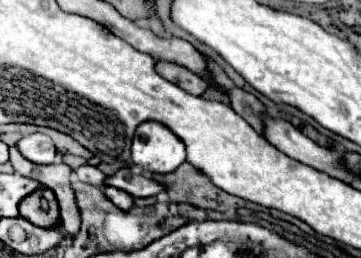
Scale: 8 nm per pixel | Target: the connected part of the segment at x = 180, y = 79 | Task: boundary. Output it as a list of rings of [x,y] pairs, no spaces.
[[[156,62],[156,72],[162,78],[166,78],[168,82],[178,84],[182,90],[186,90],[194,96],[200,96],[208,88],[206,82],[204,82],[204,88],[202,88],[202,78],[198,78],[188,68],[180,66],[180,64],[174,64],[174,62]]]

